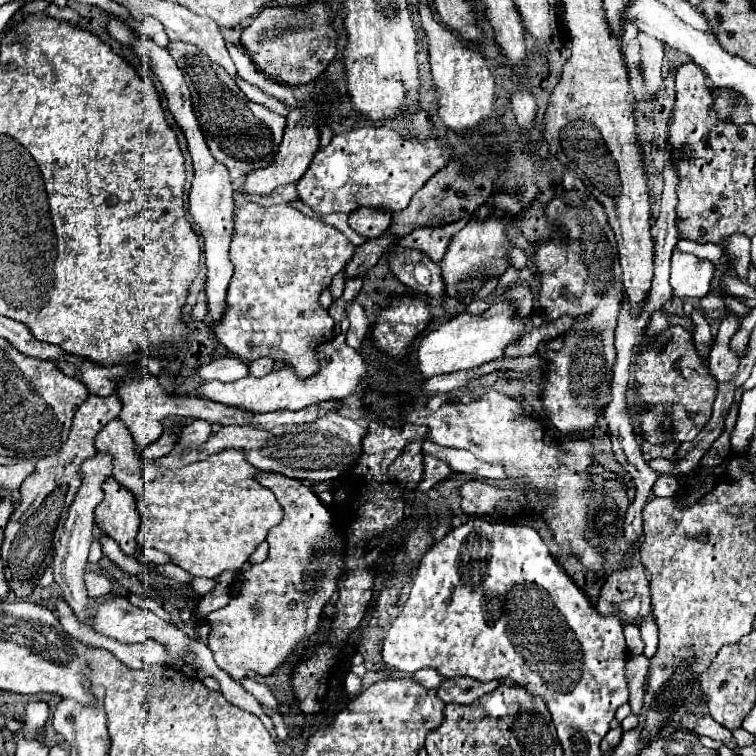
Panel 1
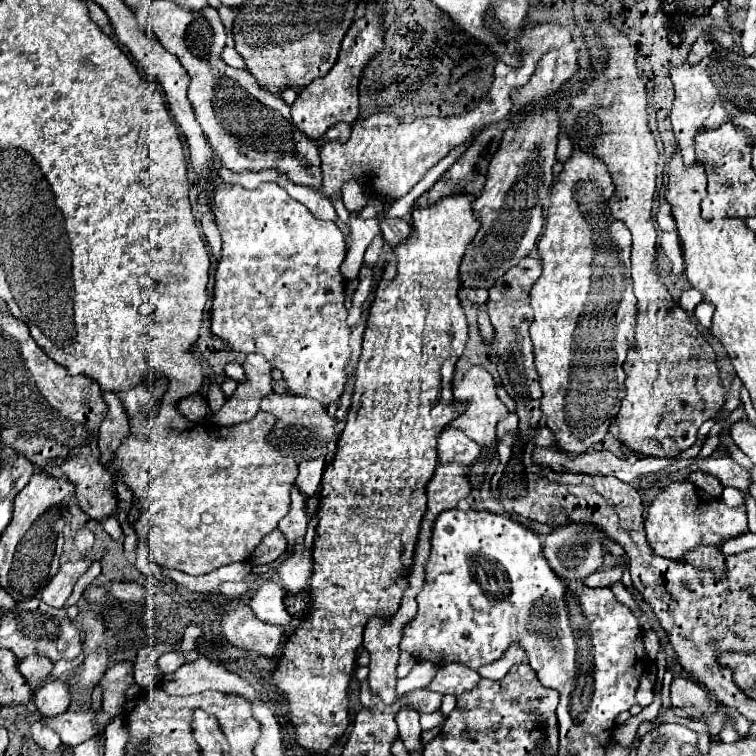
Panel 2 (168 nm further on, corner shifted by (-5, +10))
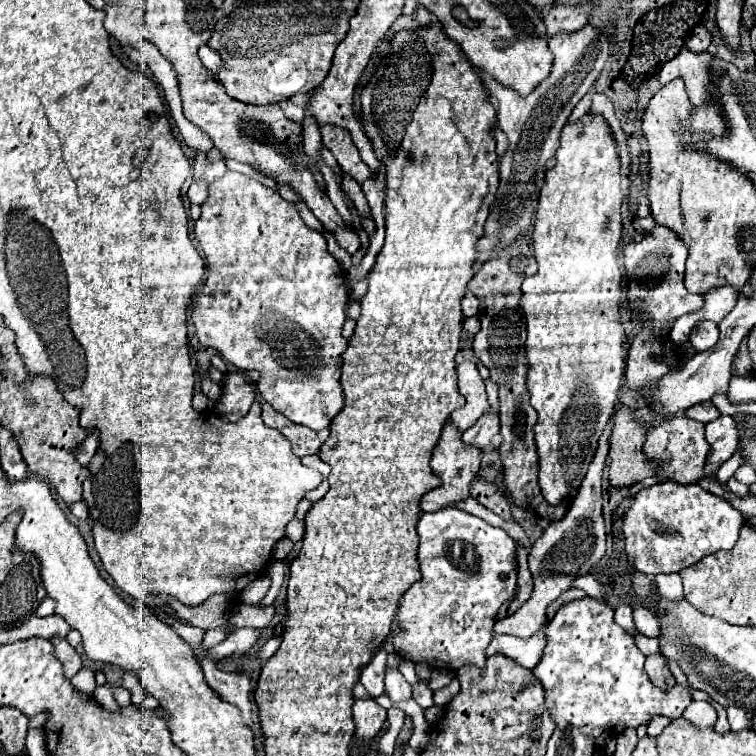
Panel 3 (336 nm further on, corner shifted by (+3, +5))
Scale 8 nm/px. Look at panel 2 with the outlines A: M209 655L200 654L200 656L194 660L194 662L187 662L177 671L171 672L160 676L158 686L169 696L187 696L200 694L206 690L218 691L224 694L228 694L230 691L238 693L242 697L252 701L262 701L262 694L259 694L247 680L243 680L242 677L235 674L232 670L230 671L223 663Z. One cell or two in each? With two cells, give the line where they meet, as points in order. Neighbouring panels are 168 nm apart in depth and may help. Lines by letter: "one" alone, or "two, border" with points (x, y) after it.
A: one

